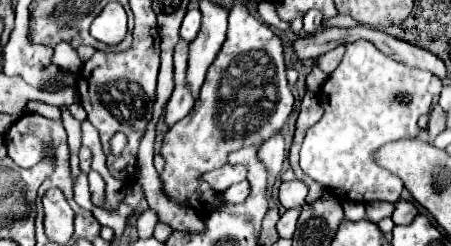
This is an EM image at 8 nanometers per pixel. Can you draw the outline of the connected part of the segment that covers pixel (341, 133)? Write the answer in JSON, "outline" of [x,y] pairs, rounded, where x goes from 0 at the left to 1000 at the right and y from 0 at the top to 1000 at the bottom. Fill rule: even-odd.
{"outline":[[[789,167],[767,183],[767,224],[749,280],[727,313],[710,370],[710,411],[718,435],[714,484],[678,541],[670,606],[665,606],[665,679],[670,695],[705,736],[718,768],[727,768],[736,793],[754,809],[780,809],[780,817],[865,817],[878,825],[891,785],[891,736],[865,703],[860,687],[847,687],[829,630],[834,614],[878,565],[909,565],[918,557],[918,524],[927,524],[927,484],[940,459],[953,459],[958,435],[958,297],[936,289],[922,272],[905,272],[896,256],[874,248],[843,199],[834,199],[816,167]]]}

